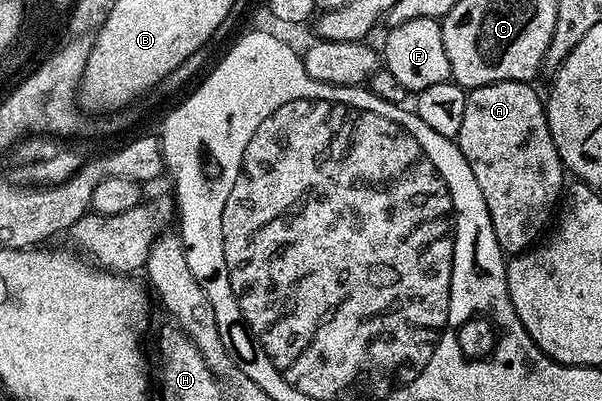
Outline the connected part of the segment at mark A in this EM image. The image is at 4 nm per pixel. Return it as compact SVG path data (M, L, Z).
M496 82L476 86L468 91L465 95L467 108L463 111L463 124L455 139L467 164L471 164L471 172L475 172L479 192L483 192L487 212L495 228L495 240L499 240L502 251L509 256L530 249L542 237L546 229L545 221L548 220L549 213L550 218L554 213L567 182L567 171L561 165L555 140L551 140L551 128L547 124L542 95L537 95L533 88L528 82Z

